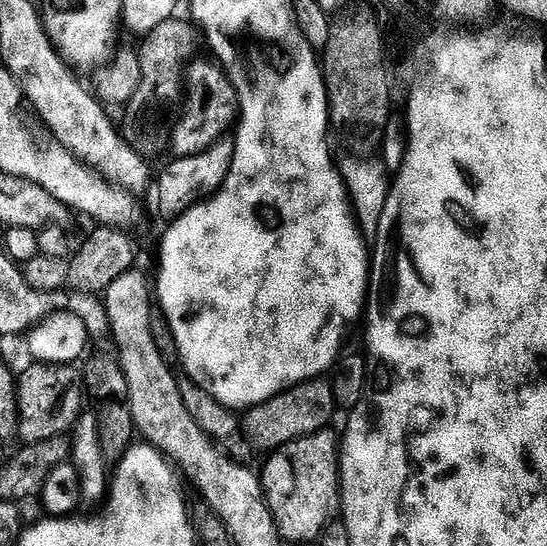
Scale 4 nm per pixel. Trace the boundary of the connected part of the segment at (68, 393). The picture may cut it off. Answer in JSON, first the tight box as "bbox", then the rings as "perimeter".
{"bbox":[17,364,83,443],"perimeter":[[[32,364],[17,381],[17,421],[19,417],[22,440],[34,443],[70,434],[76,428],[79,412],[83,409],[80,370],[75,370],[74,364]]]}

